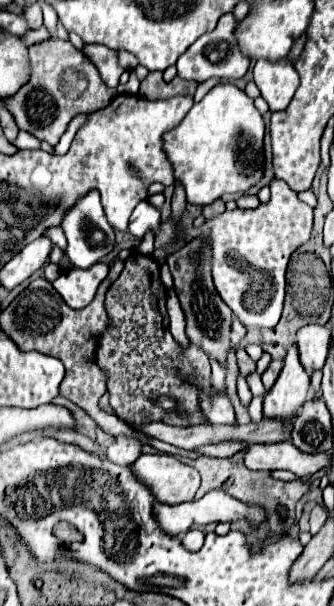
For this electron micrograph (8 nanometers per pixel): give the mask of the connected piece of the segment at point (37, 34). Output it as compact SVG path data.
M41 26L39 30L31 30L27 36L23 36L23 42L27 46L31 46L31 44L37 44L37 42L43 42L43 40L49 40L49 38L53 38L53 36L45 30L45 26Z

